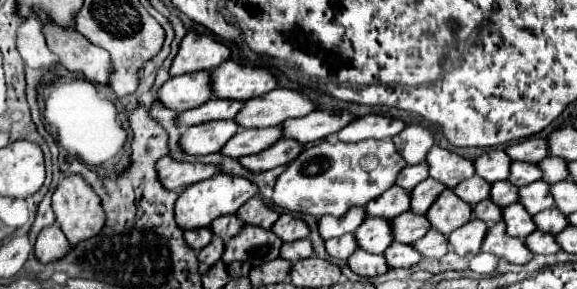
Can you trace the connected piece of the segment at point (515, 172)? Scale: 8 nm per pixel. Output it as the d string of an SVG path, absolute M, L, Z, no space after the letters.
M512 162L512 168L510 168L510 176L508 180L512 184L516 184L518 188L526 186L526 184L532 184L536 180L542 178L542 168L538 168L538 164L530 164L530 162Z

